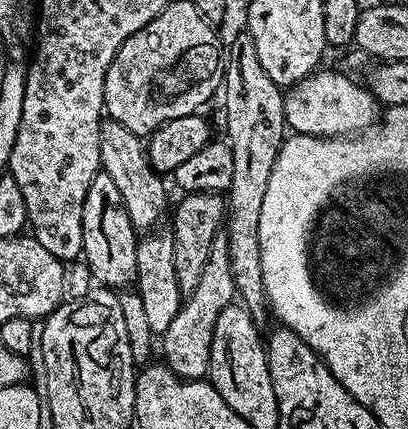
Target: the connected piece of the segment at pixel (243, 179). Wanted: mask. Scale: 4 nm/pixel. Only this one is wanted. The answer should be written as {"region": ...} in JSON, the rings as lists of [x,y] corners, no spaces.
{"region":[[[244,32],[239,35],[237,40],[227,47],[227,53],[229,61],[227,60],[224,68],[221,93],[225,97],[226,138],[233,153],[233,178],[227,192],[228,213],[225,220],[227,250],[233,265],[233,281],[238,302],[247,308],[256,326],[263,329],[266,328],[267,315],[269,319],[269,304],[261,273],[259,222],[269,174],[287,135],[284,92],[262,68],[250,34]]]}

